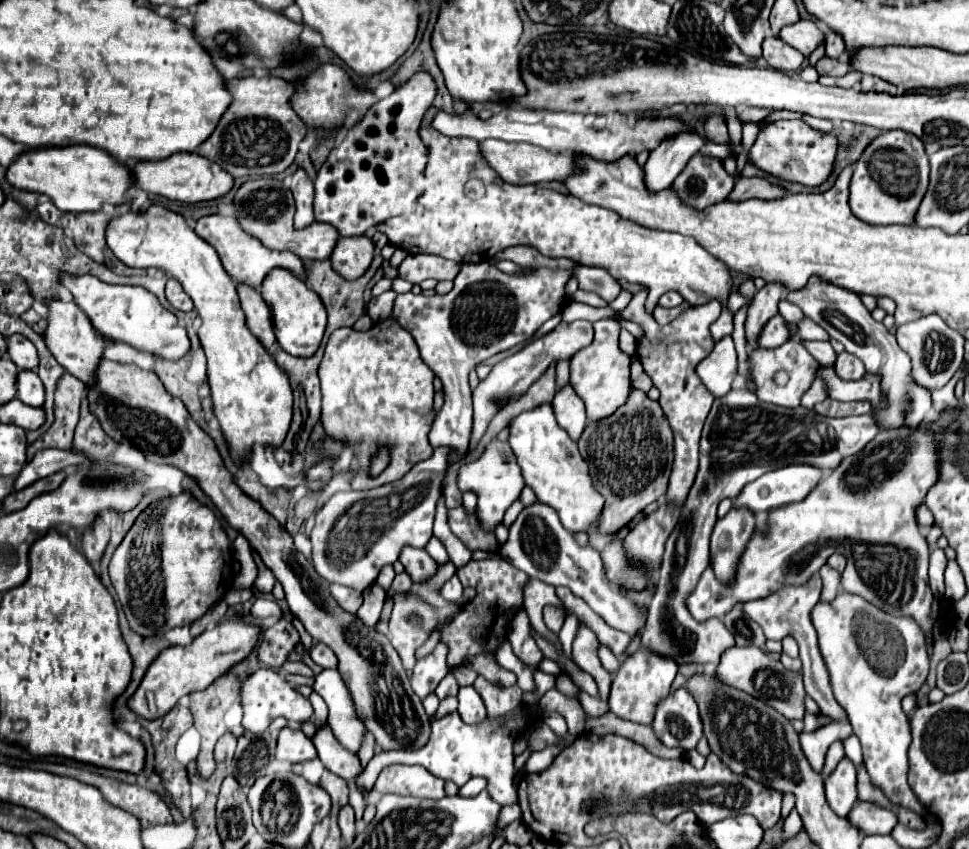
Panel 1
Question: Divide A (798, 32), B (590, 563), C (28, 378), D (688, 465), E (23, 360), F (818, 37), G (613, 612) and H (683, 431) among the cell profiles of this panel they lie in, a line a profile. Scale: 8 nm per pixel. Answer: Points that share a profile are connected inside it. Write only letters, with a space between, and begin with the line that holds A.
A F
B G
C
D H
E

